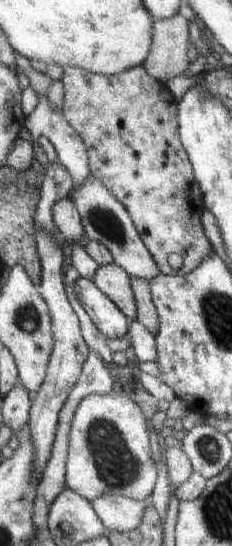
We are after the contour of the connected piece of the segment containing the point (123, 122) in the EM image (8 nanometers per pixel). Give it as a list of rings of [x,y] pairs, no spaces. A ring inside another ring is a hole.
[[[68,66],[64,69],[62,80],[67,93],[64,114],[89,145],[93,175],[113,192],[113,196],[129,212],[138,235],[149,248],[162,274],[181,276],[194,271],[212,250],[212,245],[200,222],[201,215],[206,211],[201,189],[196,183],[186,150],[180,143],[176,98],[144,66],[110,75],[90,73],[82,68]],[[172,253],[182,255],[183,265],[180,269],[172,269],[168,264],[168,255]]]

